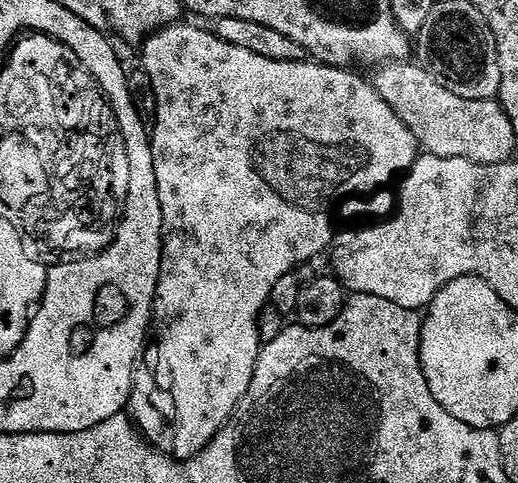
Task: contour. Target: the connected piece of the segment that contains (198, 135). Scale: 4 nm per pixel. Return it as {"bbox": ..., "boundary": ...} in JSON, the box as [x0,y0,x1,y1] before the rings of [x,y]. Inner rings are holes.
{"bbox":[142,23,420,459],"boundary":[[[179,23],[176,25],[168,25],[165,29],[158,30],[157,33],[151,33],[146,38],[142,49],[142,65],[146,68],[146,73],[150,76],[150,85],[154,88],[154,125],[152,121],[152,163],[156,163],[156,183],[160,191],[160,211],[162,212],[162,266],[160,267],[160,275],[158,276],[158,295],[154,299],[153,320],[156,322],[156,333],[158,329],[158,340],[156,346],[159,354],[166,353],[167,360],[170,361],[171,368],[174,369],[175,392],[178,397],[179,419],[178,419],[178,451],[179,458],[185,459],[195,457],[200,451],[204,451],[204,447],[208,447],[208,443],[226,424],[226,420],[231,414],[236,414],[240,408],[241,400],[245,400],[247,392],[253,378],[257,376],[260,364],[260,355],[274,345],[276,339],[260,339],[258,337],[258,316],[261,315],[262,309],[268,304],[272,295],[272,287],[276,287],[276,279],[280,279],[285,273],[293,273],[298,265],[306,262],[313,262],[322,252],[327,252],[326,245],[322,240],[328,237],[323,228],[323,214],[326,213],[328,202],[333,197],[340,197],[342,193],[350,193],[356,189],[370,189],[380,187],[380,182],[386,181],[386,177],[390,177],[390,173],[403,173],[413,169],[415,161],[420,156],[420,146],[414,132],[410,130],[402,122],[402,116],[393,109],[393,107],[374,90],[373,84],[369,80],[366,81],[362,77],[357,77],[354,71],[346,67],[335,67],[332,65],[324,65],[313,59],[303,59],[301,61],[277,61],[276,59],[264,59],[260,55],[252,55],[252,51],[244,51],[244,47],[232,47],[232,43],[224,43],[224,39],[218,37],[217,32],[206,29],[197,29],[194,25],[186,25],[187,23]]]}

